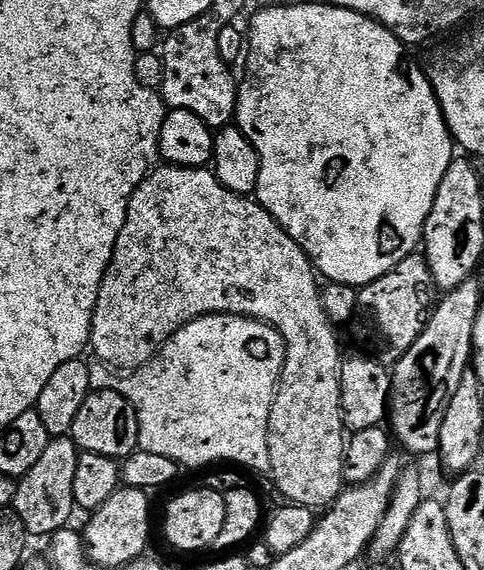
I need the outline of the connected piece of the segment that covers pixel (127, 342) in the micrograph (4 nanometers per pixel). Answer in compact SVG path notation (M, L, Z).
M159 164L140 183L140 187L132 195L128 215L120 235L116 239L114 254L110 260L110 265L106 269L104 279L100 283L100 291L96 299L94 308L94 318L90 329L89 348L94 349L94 353L101 364L114 371L133 371L142 368L158 356L158 350L165 345L166 340L176 331L180 331L188 323L192 323L198 317L207 317L213 313L231 313L237 317L252 317L259 321L265 321L268 325L273 325L278 334L282 336L282 341L286 344L286 358L282 364L282 375L278 378L278 388L274 394L272 411L268 419L268 455L270 456L270 473L274 481L278 484L280 492L286 496L285 500L291 505L303 505L315 511L325 510L334 504L334 500L344 491L342 480L342 456L346 453L347 438L344 436L341 413L341 389L339 369L344 360L344 353L338 350L338 337L336 326L328 319L328 315L322 306L322 289L320 288L319 274L310 263L310 258L306 252L293 241L285 229L278 225L278 220L268 212L263 205L259 205L257 200L241 193L228 191L218 178L214 176L209 168L189 169L179 165Z

